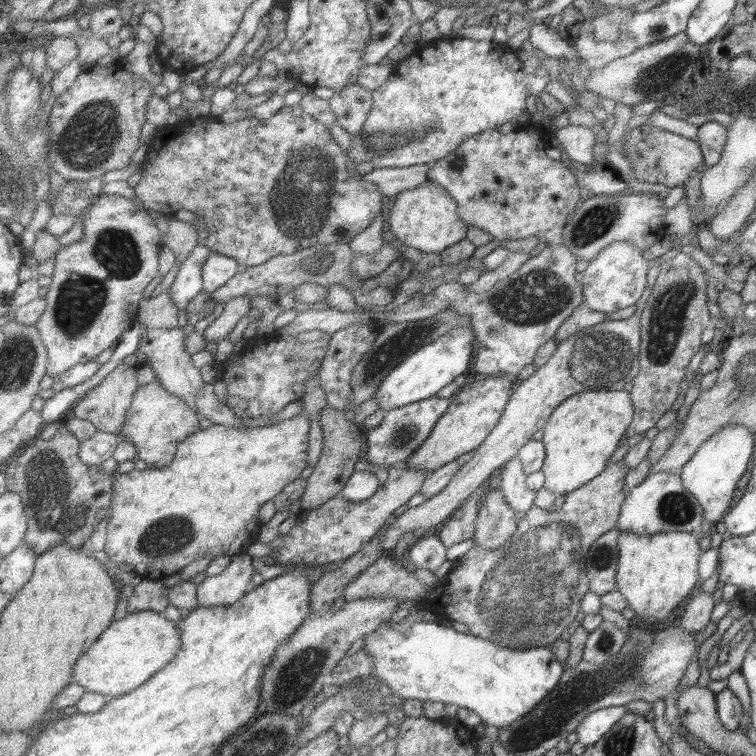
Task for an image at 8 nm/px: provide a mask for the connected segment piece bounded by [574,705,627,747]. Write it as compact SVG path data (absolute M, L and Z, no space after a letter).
M608 706L590 712L585 718L579 721L575 727L577 742L585 747L592 746L614 725L623 715L627 713L627 706Z

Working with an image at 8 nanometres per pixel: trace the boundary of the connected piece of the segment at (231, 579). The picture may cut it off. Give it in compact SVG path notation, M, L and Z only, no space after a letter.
M246 552L233 555L230 564L218 575L206 577L198 585L200 606L232 606L253 588L253 559Z

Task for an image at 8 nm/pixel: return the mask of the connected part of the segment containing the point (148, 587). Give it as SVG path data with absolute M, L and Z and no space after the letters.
M138 578L134 591L126 603L131 614L142 611L163 613L170 605L170 588L160 579Z

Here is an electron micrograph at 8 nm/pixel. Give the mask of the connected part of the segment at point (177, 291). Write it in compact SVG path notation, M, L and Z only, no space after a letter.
M197 245L169 288L173 303L179 310L186 310L191 301L204 289L203 268L207 258L211 256L212 248L207 245Z

